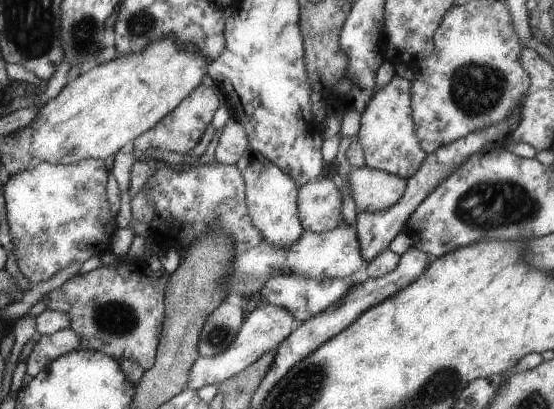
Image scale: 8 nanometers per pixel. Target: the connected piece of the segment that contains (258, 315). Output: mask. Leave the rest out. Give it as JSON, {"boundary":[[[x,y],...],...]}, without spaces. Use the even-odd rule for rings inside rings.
{"boundary":[[[262,302],[255,310],[244,320],[238,335],[235,335],[234,343],[227,347],[226,351],[215,355],[215,357],[199,357],[198,362],[190,371],[189,388],[193,391],[202,390],[207,385],[217,384],[229,380],[244,371],[251,363],[255,363],[261,355],[267,351],[275,350],[297,327],[302,323],[297,323],[293,315],[287,313],[287,309]]]}

